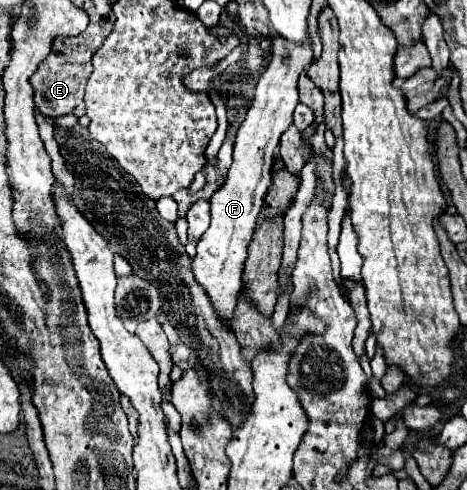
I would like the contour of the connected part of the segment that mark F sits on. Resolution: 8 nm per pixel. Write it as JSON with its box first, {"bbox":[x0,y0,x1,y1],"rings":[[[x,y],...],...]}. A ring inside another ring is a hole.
{"bbox":[193,35,313,323],"rings":[[[279,35],[273,37],[271,63],[261,75],[253,105],[235,137],[233,165],[227,173],[225,183],[213,193],[211,199],[211,225],[197,243],[197,255],[193,259],[193,273],[197,283],[205,289],[211,305],[223,323],[229,323],[237,305],[237,295],[241,291],[241,267],[247,259],[247,247],[253,239],[257,217],[263,209],[263,197],[271,187],[271,167],[275,163],[275,149],[279,137],[293,123],[293,111],[299,103],[297,77],[313,61],[311,43],[305,47],[293,47],[285,43]]]}

